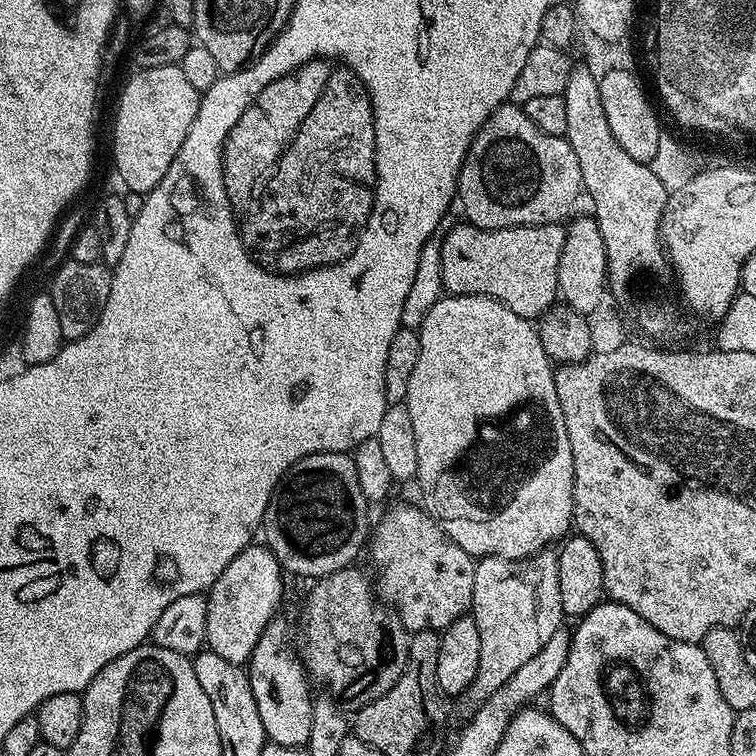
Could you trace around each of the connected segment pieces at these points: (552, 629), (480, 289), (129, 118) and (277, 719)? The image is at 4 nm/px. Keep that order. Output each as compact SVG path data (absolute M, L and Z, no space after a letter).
M545 550L535 552L524 560L501 560L498 556L483 557L476 565L474 574L474 594L470 614L478 626L478 638L482 638L482 651L478 657L478 674L474 682L459 697L458 704L465 708L468 714L477 712L495 692L565 623L566 617L562 610L562 594L558 594L558 555L555 551Z
M460 222L457 228L443 233L442 282L445 293L453 296L489 296L502 302L514 314L535 321L557 303L558 264L562 258L562 246L566 242L566 228L558 224L529 224L527 228L476 228L473 224Z
M175 64L144 68L144 76L136 76L128 92L119 89L120 105L116 108L116 125L112 128L110 144L117 158L114 172L120 175L128 192L147 194L166 178L170 162L174 162L178 150L182 150L182 142L186 142L186 134L190 134L200 97L201 93L190 86L186 74Z
M273 618L258 638L246 671L250 678L250 690L258 705L258 718L262 718L262 730L271 743L278 746L299 748L307 745L310 738L310 722L314 703L313 689L308 673L300 663L299 655L288 649L288 639L293 639L294 628L281 618Z

